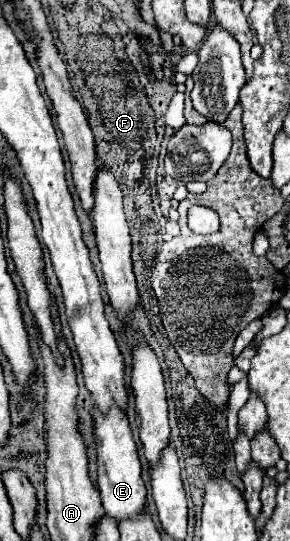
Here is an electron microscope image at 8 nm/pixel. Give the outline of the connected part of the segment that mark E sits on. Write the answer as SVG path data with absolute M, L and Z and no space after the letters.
M92 408L94 414L94 436L98 444L98 490L102 496L102 504L106 508L106 516L110 516L116 524L126 518L140 514L146 504L146 486L140 476L140 460L136 452L136 442L132 438L132 430L128 426L128 418L112 408L106 416Z

